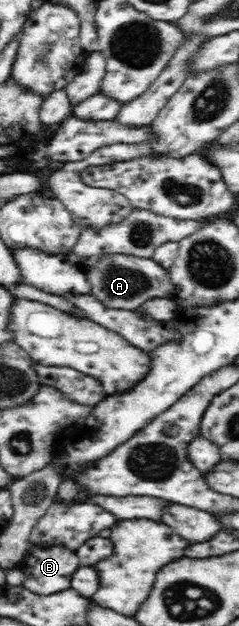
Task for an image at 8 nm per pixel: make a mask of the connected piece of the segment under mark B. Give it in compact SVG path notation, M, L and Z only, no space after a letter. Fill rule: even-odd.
M34 543L17 565L23 572L23 586L34 594L42 595L68 590L72 574L81 567L76 554L61 544L41 546Z

